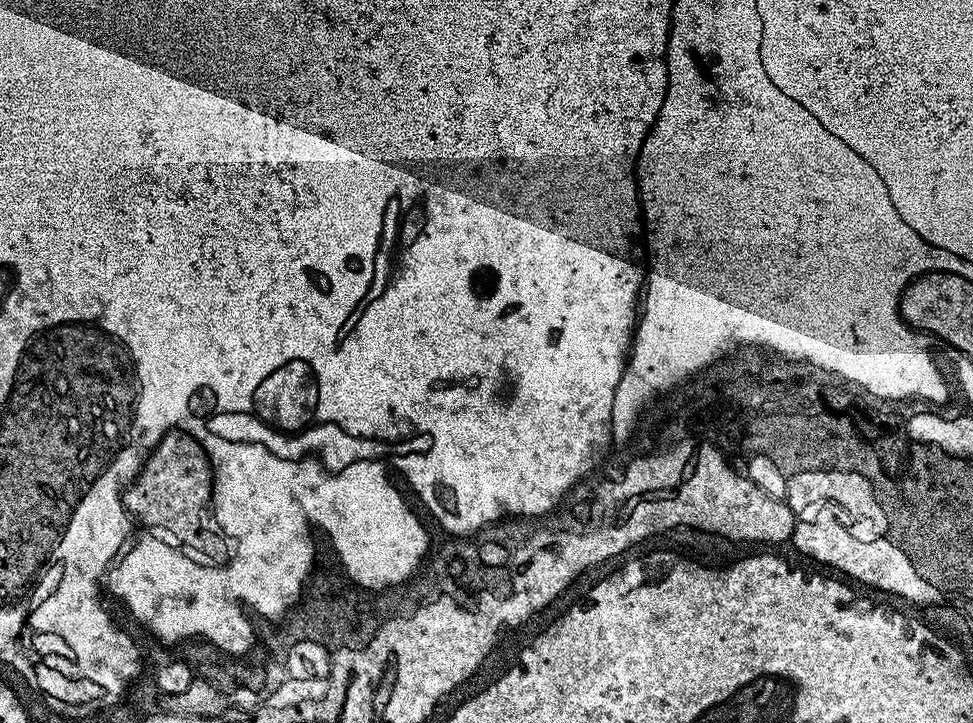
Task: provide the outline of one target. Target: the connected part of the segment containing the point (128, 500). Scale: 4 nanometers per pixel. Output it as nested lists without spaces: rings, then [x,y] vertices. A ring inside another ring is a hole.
[[[179,430],[167,432],[155,441],[154,447],[147,460],[139,465],[136,481],[129,488],[127,485],[123,493],[124,508],[136,514],[141,528],[154,531],[169,544],[203,546],[208,541],[208,524],[218,517],[218,510],[212,504],[210,458],[194,436]]]

